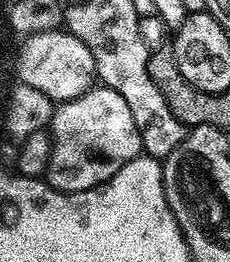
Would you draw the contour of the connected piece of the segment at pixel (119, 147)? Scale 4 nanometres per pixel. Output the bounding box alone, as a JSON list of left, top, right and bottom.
[44,86,142,192]

